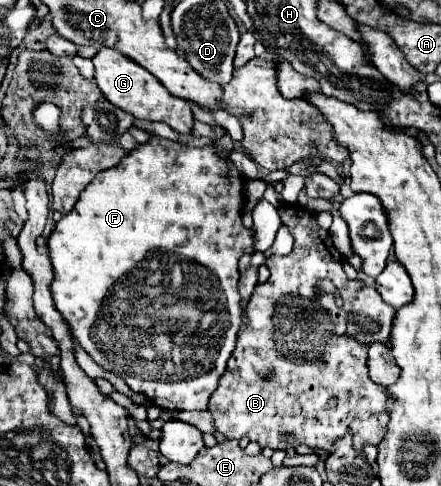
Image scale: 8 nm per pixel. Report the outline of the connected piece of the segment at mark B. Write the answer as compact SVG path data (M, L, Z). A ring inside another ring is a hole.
M286 206L280 208L282 222L288 226L290 234L294 236L294 250L288 256L270 256L266 258L266 266L270 270L270 278L264 284L256 284L248 304L246 316L248 326L246 330L238 332L236 348L228 360L224 376L218 380L218 388L212 394L212 404L208 410L214 416L216 430L222 432L226 438L240 440L248 436L252 442L260 446L268 446L272 450L286 450L292 444L280 442L282 432L290 432L296 436L296 446L306 444L312 448L322 448L330 452L334 442L340 440L346 430L350 428L354 434L354 450L360 452L366 444L378 446L384 438L390 414L388 414L388 392L374 384L368 376L368 344L358 342L354 336L346 334L350 306L356 300L360 288L364 288L362 280L350 280L342 270L342 256L334 248L330 234L316 224L312 212L304 210L302 206ZM330 278L336 286L336 294L318 296L318 284ZM274 314L280 314L280 328L276 328ZM336 396L338 406L330 408L328 400Z

